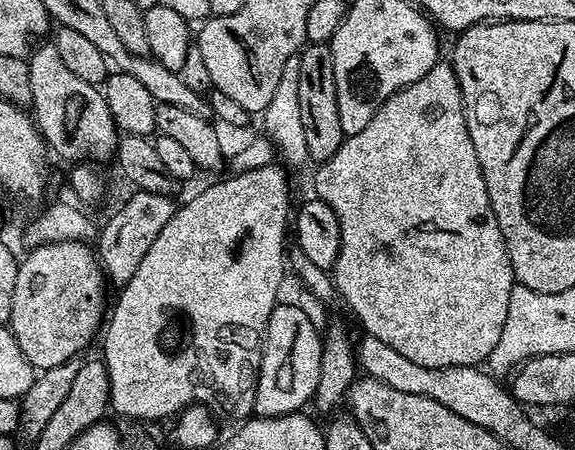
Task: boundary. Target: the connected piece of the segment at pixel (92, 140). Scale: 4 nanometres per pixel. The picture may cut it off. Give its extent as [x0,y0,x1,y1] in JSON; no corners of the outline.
[27,43,118,161]

